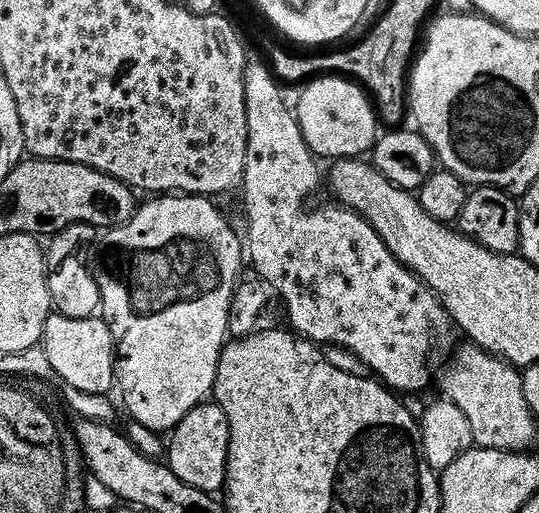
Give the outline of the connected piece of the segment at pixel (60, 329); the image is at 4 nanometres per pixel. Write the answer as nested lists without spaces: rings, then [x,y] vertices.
[[[52,313],[43,329],[41,343],[45,356],[49,356],[49,364],[53,372],[57,372],[59,382],[73,384],[77,392],[82,394],[110,395],[117,386],[115,364],[117,351],[115,337],[102,317],[85,320],[69,320],[69,316]]]

